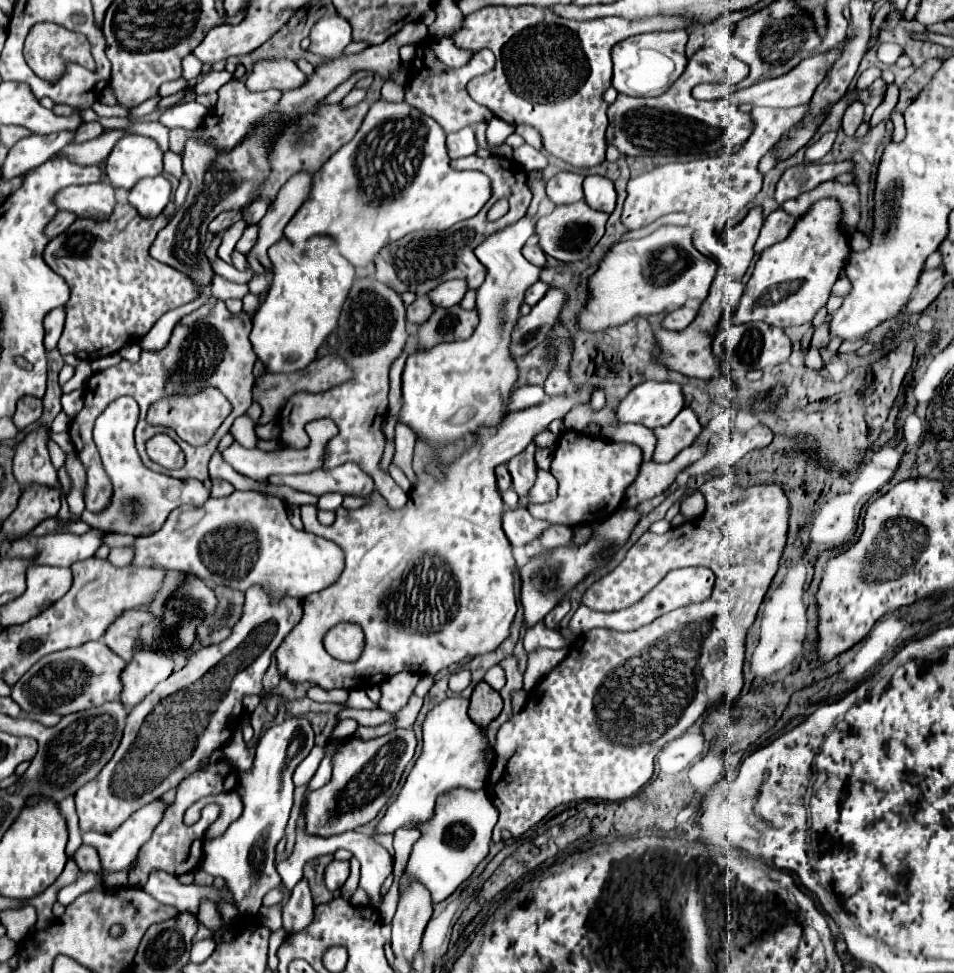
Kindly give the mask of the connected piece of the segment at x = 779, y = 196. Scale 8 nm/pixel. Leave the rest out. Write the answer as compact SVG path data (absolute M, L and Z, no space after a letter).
M842 160L834 164L798 164L788 168L782 178L776 184L776 202L782 206L786 200L800 196L802 192L808 192L816 188L820 182L832 180L842 172L852 172L854 160Z

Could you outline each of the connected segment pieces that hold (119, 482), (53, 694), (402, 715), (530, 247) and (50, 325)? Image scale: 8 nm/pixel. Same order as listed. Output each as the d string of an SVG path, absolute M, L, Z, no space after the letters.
M122 396L108 404L102 416L96 418L94 424L94 444L100 452L104 470L112 482L112 498L110 504L100 510L100 514L92 514L90 510L82 512L82 520L92 528L102 532L116 532L116 534L130 534L130 536L148 536L162 528L168 514L182 506L202 506L210 498L210 490L198 480L178 480L166 474L158 474L148 470L134 446L134 428L138 422L140 408L130 396Z
M86 642L78 648L60 650L38 660L12 688L14 702L24 712L52 712L52 714L72 714L102 706L104 702L114 702L120 698L122 680L120 674L126 662L118 658L104 642Z
M412 696L408 700L408 704L398 712L396 720L394 722L386 722L386 724L392 724L392 728L412 728L412 724L416 722L416 716L422 708L422 698L418 696Z
M526 244L524 248L522 248L522 254L528 258L528 262L532 262L534 266L540 266L540 268L544 268L544 264L546 264L546 254L542 252L542 248L540 246L534 246L534 244Z
M58 306L46 314L46 318L44 318L44 330L46 330L44 346L46 346L46 350L52 350L58 344L58 338L64 328L64 316L66 316L66 312L62 306Z

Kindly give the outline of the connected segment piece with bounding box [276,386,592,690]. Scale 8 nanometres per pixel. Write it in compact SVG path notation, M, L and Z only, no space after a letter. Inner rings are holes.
M582 386L574 394L556 396L540 406L510 412L502 420L500 428L482 428L478 432L478 444L462 454L452 466L444 466L444 482L436 482L432 476L424 474L424 462L432 458L432 452L426 446L416 446L414 472L418 476L418 486L412 488L408 504L402 510L390 510L386 500L376 492L370 502L370 520L340 520L348 534L336 534L336 522L332 526L320 524L317 519L318 508L314 505L300 506L304 530L336 542L346 556L346 568L332 586L302 600L302 620L276 650L280 674L292 682L312 682L322 688L366 690L368 686L376 686L402 670L410 670L414 674L436 674L438 670L448 668L466 656L478 656L496 650L508 638L508 630L518 606L514 594L516 560L512 556L512 546L502 530L504 506L494 468L520 454L520 450L528 446L538 432L546 430L552 420L564 418L564 414L574 404L590 402L590 392L592 388ZM338 622L358 622L366 634L366 648L356 662L334 660L326 650L322 650L324 632Z

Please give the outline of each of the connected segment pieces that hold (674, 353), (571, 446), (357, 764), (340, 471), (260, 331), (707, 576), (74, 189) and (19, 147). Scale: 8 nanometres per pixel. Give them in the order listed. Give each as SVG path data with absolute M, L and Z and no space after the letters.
M720 272L712 286L710 286L710 292L706 296L706 300L702 302L700 306L700 312L698 316L694 318L694 322L682 330L682 332L668 332L664 328L656 330L654 332L654 338L656 338L656 346L660 350L658 354L658 364L662 364L664 368L668 370L676 370L684 376L690 376L690 378L700 378L700 380L712 380L712 378L720 378L722 376L722 368L720 368L720 362L718 358L714 358L714 352L712 352L712 340L714 340L714 334L718 332L720 328L720 322L724 320L724 314L728 308L734 308L738 302L740 302L740 296L742 296L742 290L744 290L744 284L742 282L736 282L736 280L726 280L726 276Z
M566 430L558 438L558 446L554 450L552 458L552 476L558 480L558 496L546 504L528 504L528 512L534 518L540 520L550 520L554 524L566 524L566 526L576 526L582 522L594 524L604 518L610 518L622 504L626 496L626 488L636 480L642 464L642 450L636 444L612 444L604 442L602 438L590 438L574 430Z
M394 730L386 736L362 742L356 738L346 738L334 756L332 780L312 790L304 804L306 832L314 836L334 836L348 830L356 830L376 818L382 806L388 802L396 790L406 764L412 760L416 750L416 736L412 730Z
M346 462L334 470L314 470L310 474L292 474L292 476L270 476L268 482L284 484L294 490L310 492L314 496L326 492L368 496L374 490L374 480L354 462Z
M314 236L302 246L296 246L286 238L282 238L280 242L270 246L268 256L272 260L272 286L268 290L264 304L254 314L250 342L254 346L258 360L266 366L266 372L272 374L298 372L316 360L320 346L338 326L342 304L354 280L354 268L350 266L350 262L346 262L346 258L342 258L342 254L336 248L336 242L328 236Z
M680 568L680 570L672 570L670 574L666 574L640 602L636 602L634 606L626 608L624 612L596 612L584 604L580 604L580 608L576 610L576 614L570 620L570 628L574 634L584 634L592 628L612 628L618 632L630 632L630 630L638 630L642 626L646 626L648 622L654 622L658 616L676 610L680 606L686 604L696 604L696 602L704 602L710 594L712 594L712 586L714 586L714 572L710 572L708 568Z
M110 182L68 186L56 196L56 206L74 212L80 218L106 220L116 206L114 186Z
M54 132L54 134L30 134L18 140L2 166L4 178L22 176L24 172L44 164L54 154L58 154L66 144L74 142L74 132Z

